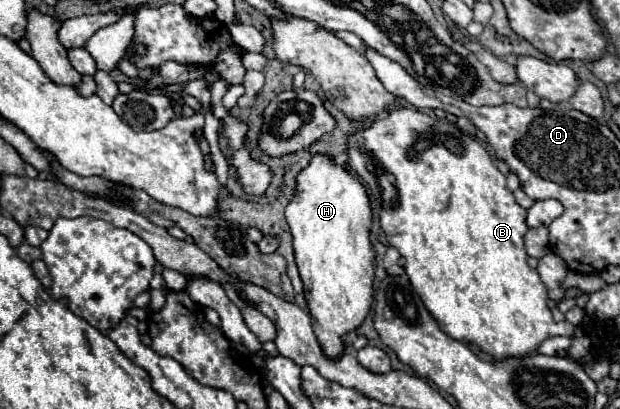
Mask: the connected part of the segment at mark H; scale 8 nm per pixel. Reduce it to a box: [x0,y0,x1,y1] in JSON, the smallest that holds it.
[285,153,375,357]

